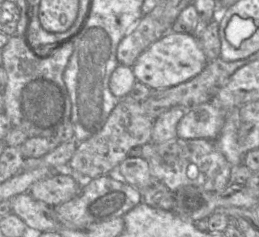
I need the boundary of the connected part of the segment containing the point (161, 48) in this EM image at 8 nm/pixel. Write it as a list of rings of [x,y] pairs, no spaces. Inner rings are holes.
[[[170,30],[137,58],[132,70],[138,82],[156,90],[173,87],[192,79],[204,69],[206,64],[207,58],[193,34]]]

